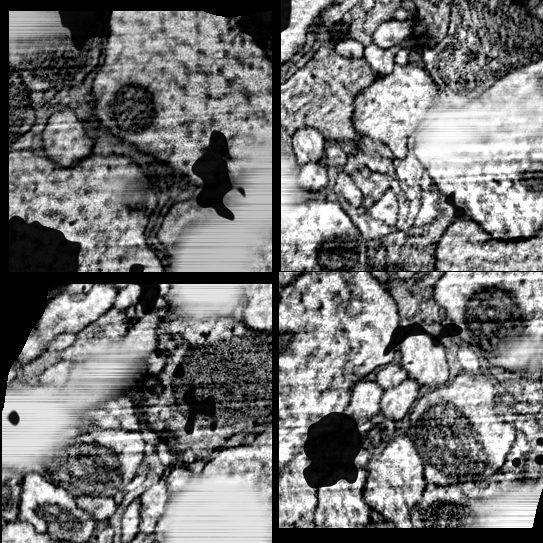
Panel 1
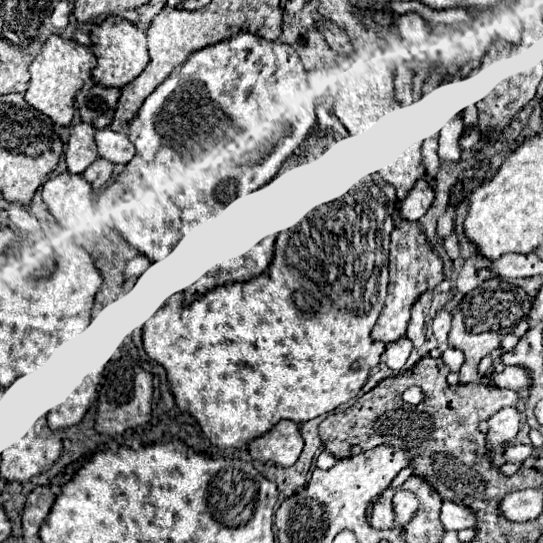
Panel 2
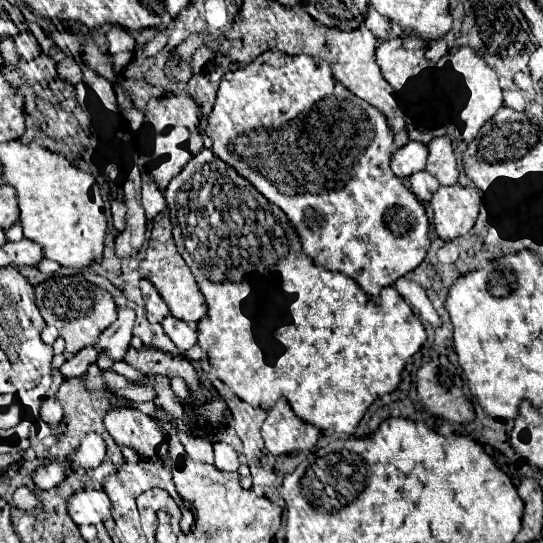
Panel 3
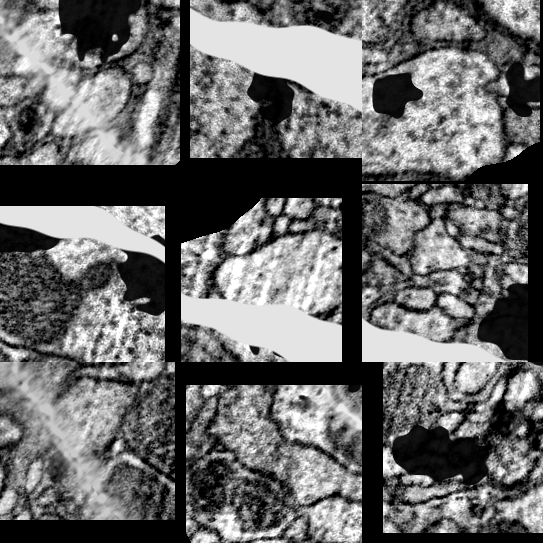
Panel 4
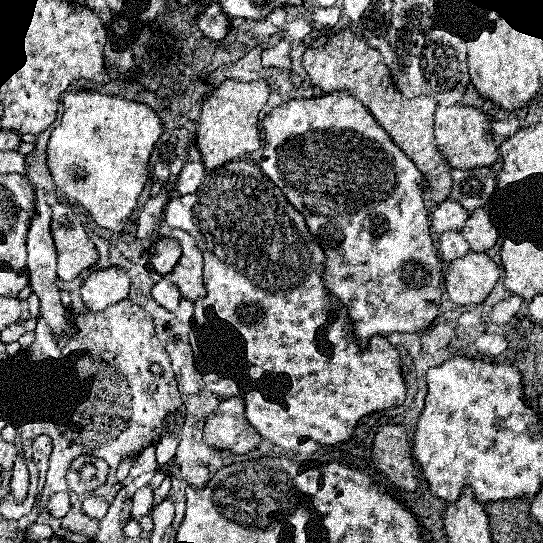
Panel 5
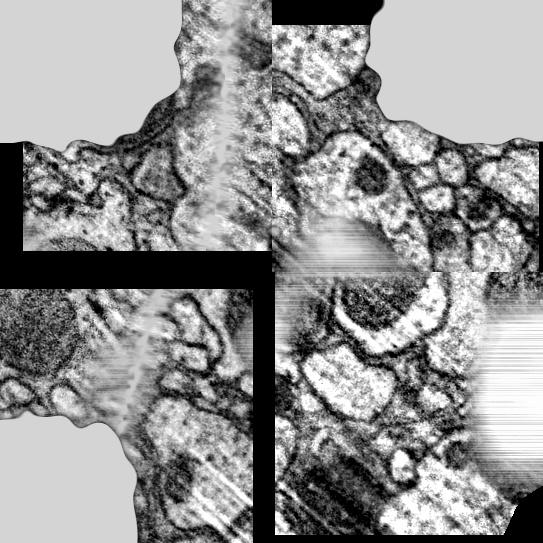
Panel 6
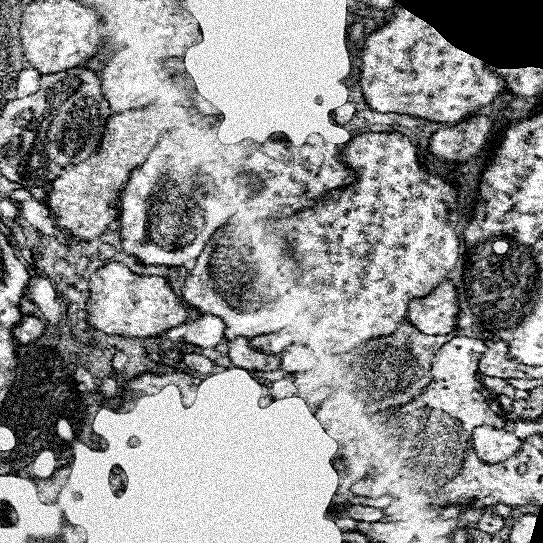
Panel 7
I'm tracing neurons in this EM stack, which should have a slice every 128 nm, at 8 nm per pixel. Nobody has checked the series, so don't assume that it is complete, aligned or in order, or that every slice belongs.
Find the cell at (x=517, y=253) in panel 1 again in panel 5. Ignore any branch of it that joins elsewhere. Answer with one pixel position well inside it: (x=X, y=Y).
(x=343, y=63)

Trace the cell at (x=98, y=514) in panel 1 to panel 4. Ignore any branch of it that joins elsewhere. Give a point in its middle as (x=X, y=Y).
(x=300, y=204)

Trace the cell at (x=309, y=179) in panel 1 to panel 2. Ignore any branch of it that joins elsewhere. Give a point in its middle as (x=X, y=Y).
(x=413, y=28)

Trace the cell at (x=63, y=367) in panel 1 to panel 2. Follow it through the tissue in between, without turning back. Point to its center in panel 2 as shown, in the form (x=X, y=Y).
(x=443, y=427)

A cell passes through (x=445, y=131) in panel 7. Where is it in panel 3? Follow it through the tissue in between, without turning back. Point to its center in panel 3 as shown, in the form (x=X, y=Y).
(x=439, y=389)

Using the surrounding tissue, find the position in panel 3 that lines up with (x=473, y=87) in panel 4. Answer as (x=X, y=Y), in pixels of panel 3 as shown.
(x=518, y=392)

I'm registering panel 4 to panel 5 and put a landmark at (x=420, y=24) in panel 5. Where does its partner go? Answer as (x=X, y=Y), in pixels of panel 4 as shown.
(x=225, y=505)

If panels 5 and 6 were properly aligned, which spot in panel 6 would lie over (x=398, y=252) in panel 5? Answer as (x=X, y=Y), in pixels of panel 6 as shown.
(x=375, y=211)

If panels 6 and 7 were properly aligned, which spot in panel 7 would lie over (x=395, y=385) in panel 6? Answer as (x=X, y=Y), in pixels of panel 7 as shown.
(x=87, y=277)

